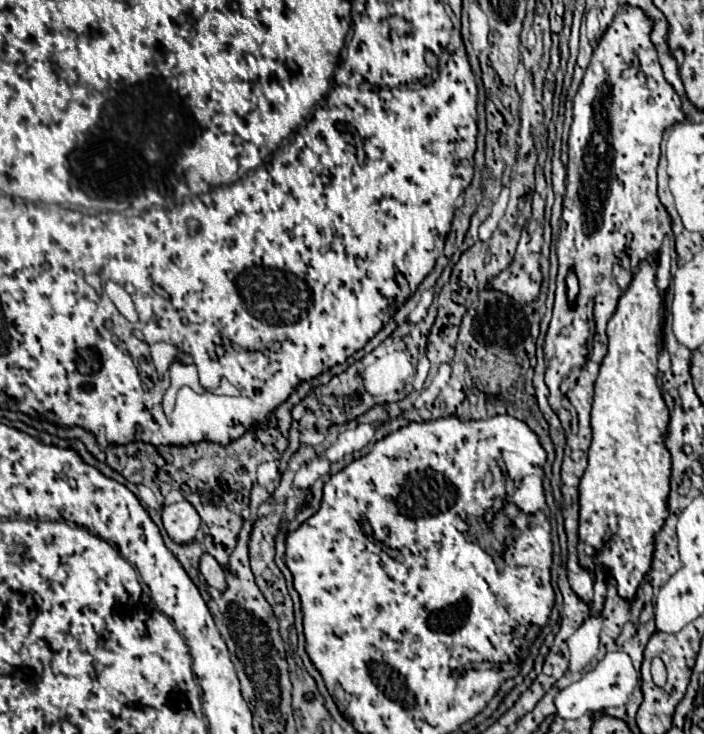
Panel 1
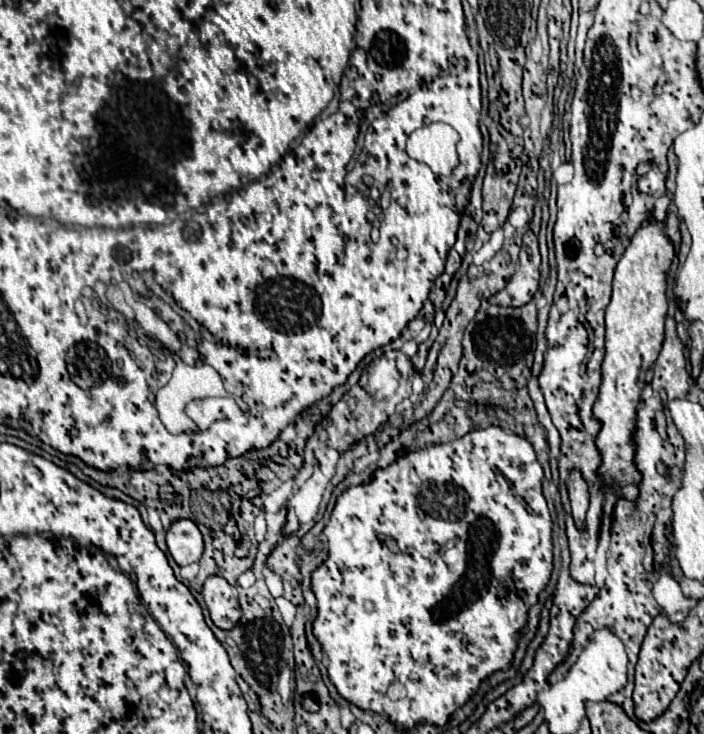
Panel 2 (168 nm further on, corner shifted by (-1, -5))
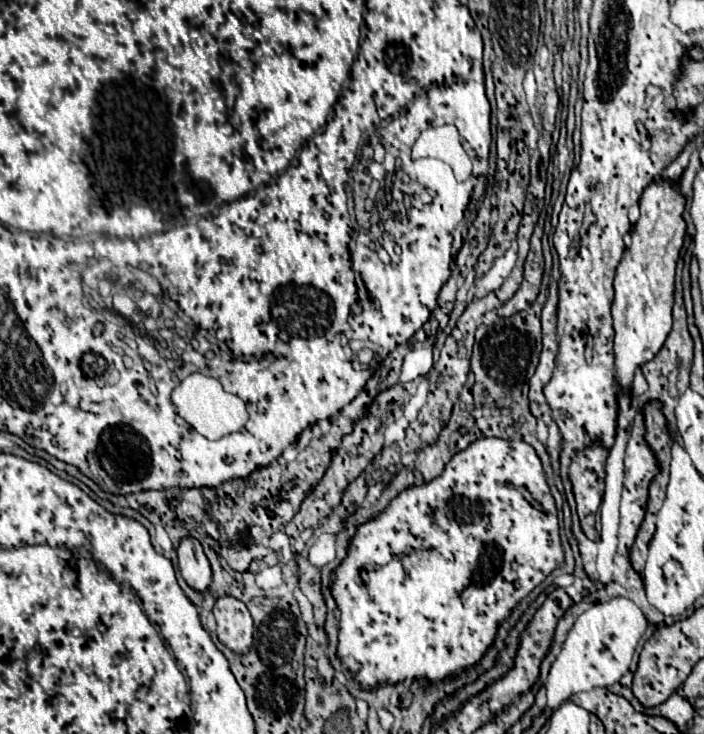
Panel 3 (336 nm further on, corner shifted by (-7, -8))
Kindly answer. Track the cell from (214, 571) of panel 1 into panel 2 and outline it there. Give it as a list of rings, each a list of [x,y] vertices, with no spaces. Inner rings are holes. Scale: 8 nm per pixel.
[[[218,575],[208,577],[204,583],[202,595],[210,609],[214,625],[220,629],[232,629],[236,625],[236,621],[240,619],[242,611],[240,611],[238,599],[234,597],[230,583]]]

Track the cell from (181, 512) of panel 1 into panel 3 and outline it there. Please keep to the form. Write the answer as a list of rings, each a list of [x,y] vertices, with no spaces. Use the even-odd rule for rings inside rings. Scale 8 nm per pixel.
[[[184,538],[178,546],[178,564],[186,584],[198,592],[208,590],[212,584],[212,570],[208,558],[202,552],[202,546],[194,538]]]

